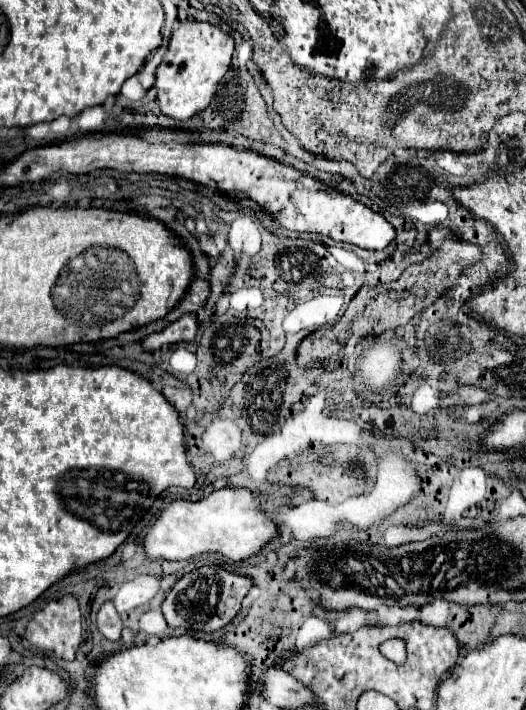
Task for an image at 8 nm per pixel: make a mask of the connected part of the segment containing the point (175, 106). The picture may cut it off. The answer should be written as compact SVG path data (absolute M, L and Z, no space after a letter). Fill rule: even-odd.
M184 20L172 32L168 50L162 64L156 70L156 96L160 108L166 116L176 120L190 120L194 114L210 104L218 82L230 68L230 58L234 52L234 38L220 26L210 22Z

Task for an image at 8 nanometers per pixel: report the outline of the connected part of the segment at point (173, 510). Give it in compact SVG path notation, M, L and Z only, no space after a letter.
M222 488L202 500L168 500L158 520L142 538L146 556L154 562L178 562L204 552L222 552L234 562L256 554L272 536L276 526L264 516L260 500L244 488Z

